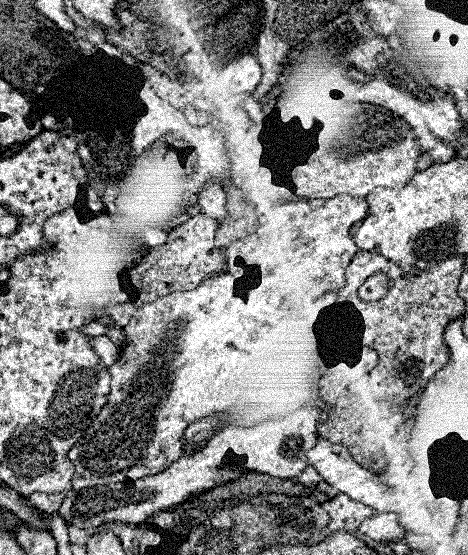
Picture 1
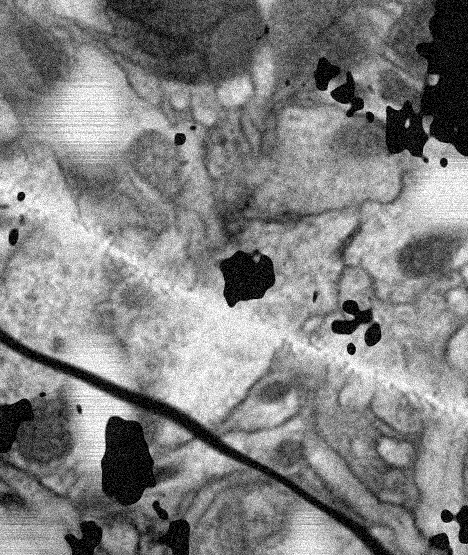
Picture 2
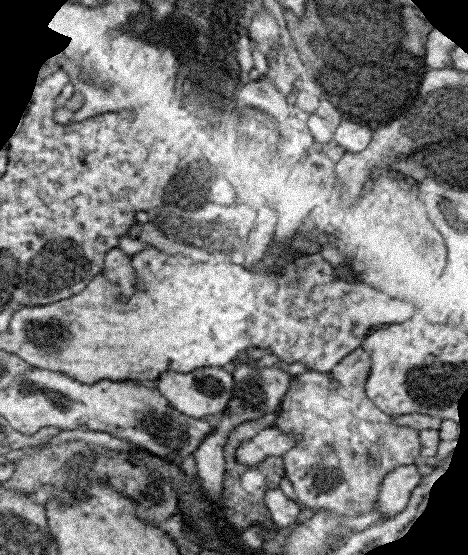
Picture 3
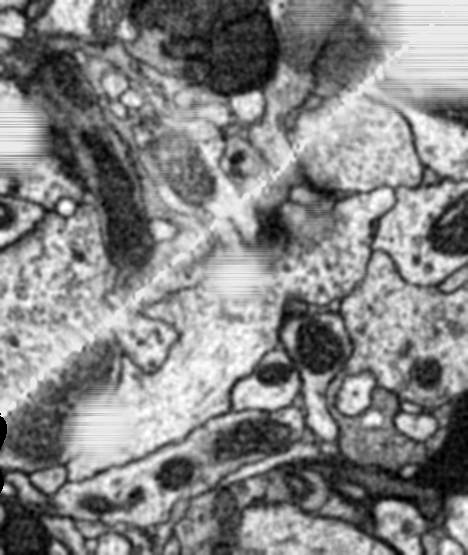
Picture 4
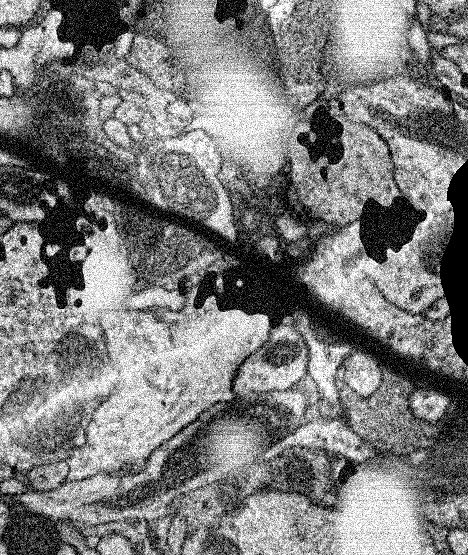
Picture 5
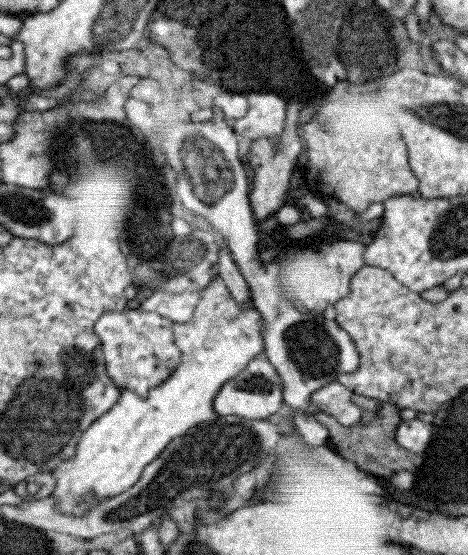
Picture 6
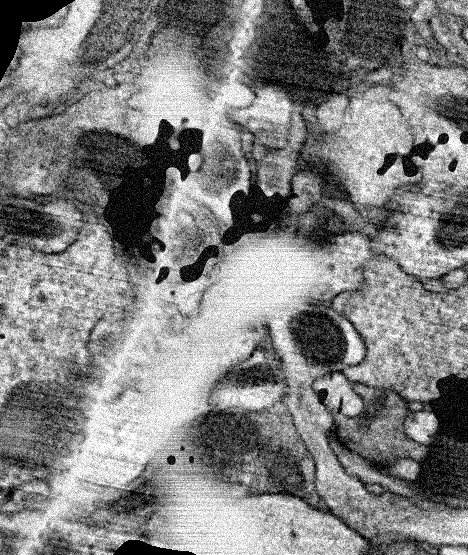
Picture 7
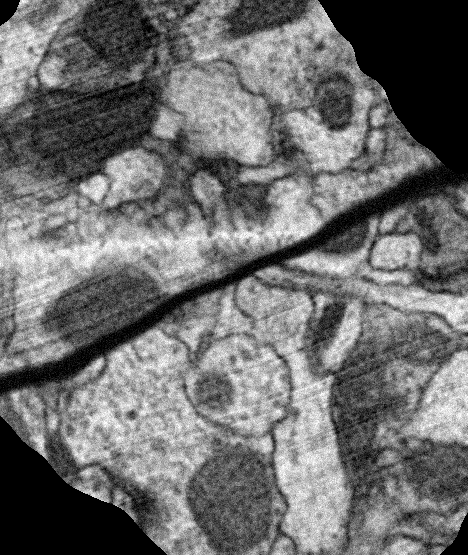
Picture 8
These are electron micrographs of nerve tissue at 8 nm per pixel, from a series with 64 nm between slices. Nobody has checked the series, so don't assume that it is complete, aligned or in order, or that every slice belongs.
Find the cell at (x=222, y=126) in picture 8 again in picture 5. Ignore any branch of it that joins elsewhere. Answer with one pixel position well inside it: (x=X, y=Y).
(x=338, y=171)

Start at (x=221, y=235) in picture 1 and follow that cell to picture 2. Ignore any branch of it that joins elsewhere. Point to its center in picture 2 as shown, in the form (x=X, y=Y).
(x=215, y=239)

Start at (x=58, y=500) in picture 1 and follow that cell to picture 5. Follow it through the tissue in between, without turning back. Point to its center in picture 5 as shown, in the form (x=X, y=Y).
(x=50, y=476)

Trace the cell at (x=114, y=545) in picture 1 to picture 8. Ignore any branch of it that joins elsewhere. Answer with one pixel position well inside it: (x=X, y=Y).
(x=402, y=554)

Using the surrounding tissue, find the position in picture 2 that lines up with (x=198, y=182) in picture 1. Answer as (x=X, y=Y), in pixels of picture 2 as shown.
(x=174, y=188)

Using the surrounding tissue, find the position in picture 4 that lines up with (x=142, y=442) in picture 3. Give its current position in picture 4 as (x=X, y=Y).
(x=259, y=457)

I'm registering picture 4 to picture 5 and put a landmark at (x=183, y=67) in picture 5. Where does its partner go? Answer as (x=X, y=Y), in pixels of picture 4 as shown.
(x=189, y=56)

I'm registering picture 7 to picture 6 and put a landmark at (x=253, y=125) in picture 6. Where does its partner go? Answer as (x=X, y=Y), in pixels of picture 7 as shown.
(x=257, y=115)

